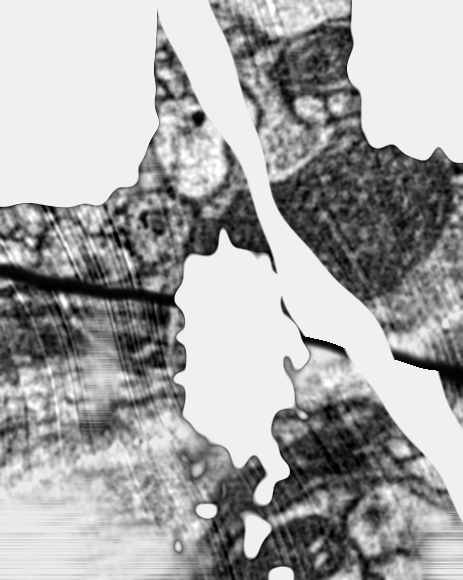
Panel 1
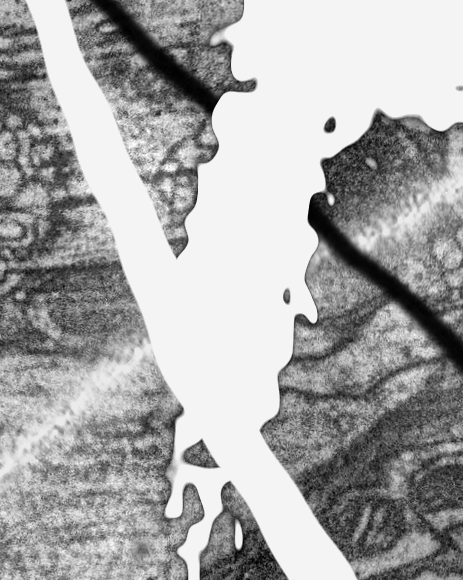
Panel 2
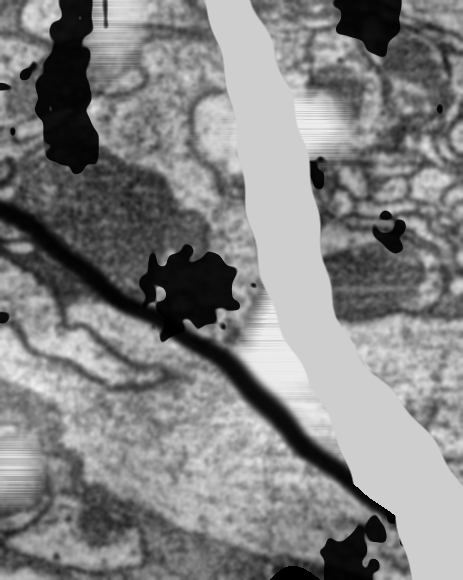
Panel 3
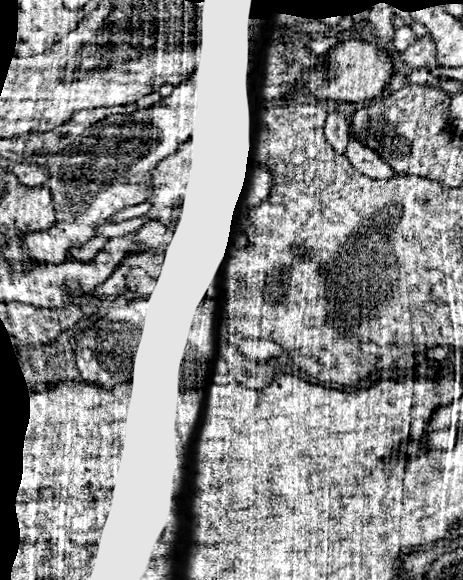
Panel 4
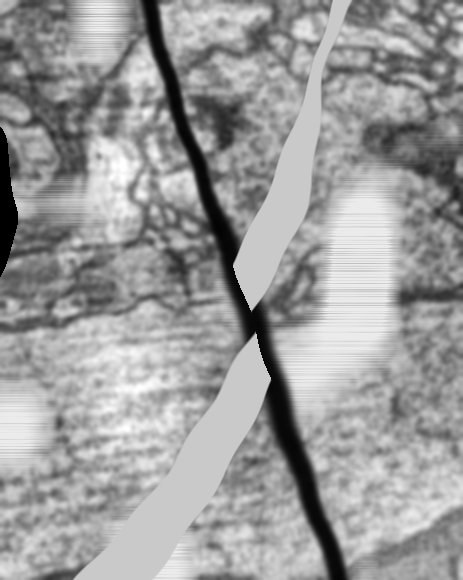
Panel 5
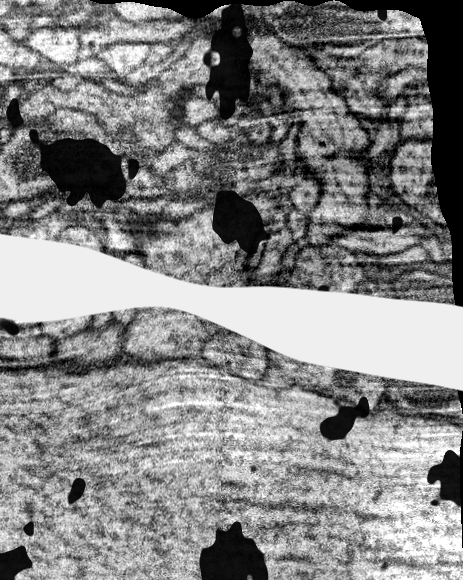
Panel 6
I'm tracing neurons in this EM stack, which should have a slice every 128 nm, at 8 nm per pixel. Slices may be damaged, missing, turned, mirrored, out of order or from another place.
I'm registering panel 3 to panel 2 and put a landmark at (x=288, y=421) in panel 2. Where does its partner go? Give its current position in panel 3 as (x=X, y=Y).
(x=171, y=414)

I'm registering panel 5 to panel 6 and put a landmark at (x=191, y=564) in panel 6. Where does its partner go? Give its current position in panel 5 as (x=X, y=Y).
(x=289, y=494)

